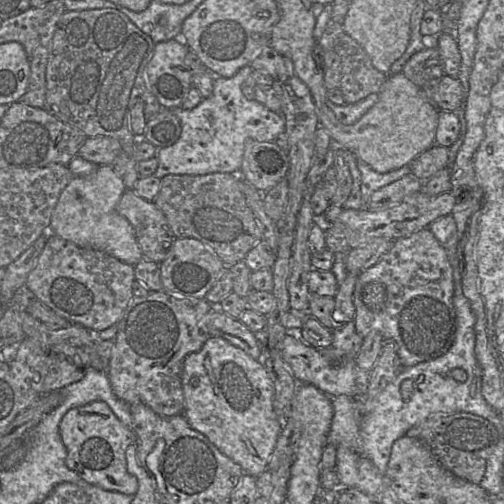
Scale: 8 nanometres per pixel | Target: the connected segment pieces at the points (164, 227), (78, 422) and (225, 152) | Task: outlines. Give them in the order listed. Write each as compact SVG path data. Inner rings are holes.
M127 189L117 211L133 226L143 257L158 264L163 262L170 254L176 237L156 204Z
M93 401L69 410L62 418L59 432L67 449L66 465L86 482L100 488L135 495L138 480L127 471L126 450L135 443L132 428L124 425L104 401Z
M246 65L231 78L224 78L215 72L210 72L214 76L213 93L210 97L203 98L195 108L190 110L185 110L182 107L171 109L180 121L181 134L171 146L158 148L156 155L158 167L154 174L156 177L162 179L169 174L206 175L211 173L230 173L239 176L247 139L275 142L280 134L285 133L285 121L281 114L269 110L256 100L248 100L243 95L242 85L253 70L252 67Z

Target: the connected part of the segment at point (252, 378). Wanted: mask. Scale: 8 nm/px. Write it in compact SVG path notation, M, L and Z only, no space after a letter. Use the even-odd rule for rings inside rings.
M210 337L198 352L190 353L185 357L182 367L182 387L185 405L183 414L193 429L205 435L224 455L239 464L244 470L244 473L258 477L269 469L270 459L275 450L278 437L283 429L283 421L274 410L274 383L265 366L260 361L251 357L243 349L232 345L224 338Z

